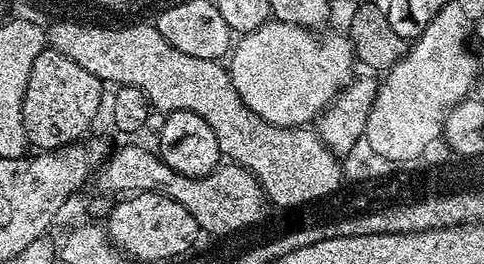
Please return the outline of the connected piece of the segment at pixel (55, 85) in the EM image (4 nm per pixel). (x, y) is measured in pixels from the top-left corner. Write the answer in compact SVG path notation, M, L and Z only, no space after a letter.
M44 49L33 61L33 69L29 69L29 81L25 85L23 124L28 144L45 152L80 142L99 115L103 90L103 80L93 77L89 69L81 69L81 65L77 65L77 61L69 61L65 53Z

